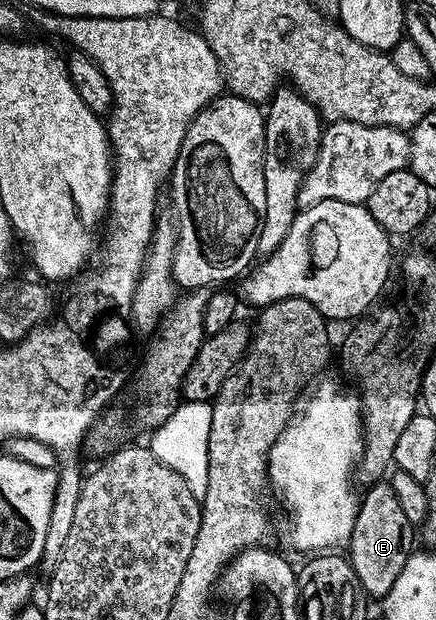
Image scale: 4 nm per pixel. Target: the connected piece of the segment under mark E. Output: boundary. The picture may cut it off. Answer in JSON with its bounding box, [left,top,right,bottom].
[347,480,415,600]

